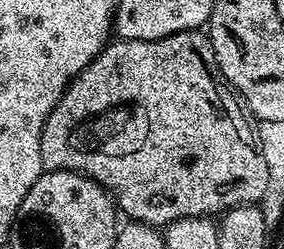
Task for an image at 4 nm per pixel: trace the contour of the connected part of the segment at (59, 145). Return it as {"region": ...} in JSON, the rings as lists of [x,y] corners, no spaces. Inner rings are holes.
{"region":[[[204,31],[180,32],[158,40],[117,38],[106,44],[104,50],[70,82],[69,89],[61,95],[61,101],[55,106],[55,110],[51,110],[51,114],[45,119],[41,131],[41,167],[51,172],[78,172],[80,176],[89,176],[113,197],[118,209],[124,215],[126,212],[130,221],[139,224],[164,226],[172,220],[188,216],[209,218],[214,215],[212,212],[224,214],[230,208],[238,208],[244,204],[260,205],[267,191],[267,163],[261,156],[260,147],[255,143],[254,134],[252,136],[249,133],[245,116],[247,117],[246,109],[219,70],[219,62],[215,62],[215,50]]]}

